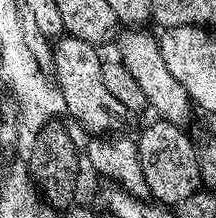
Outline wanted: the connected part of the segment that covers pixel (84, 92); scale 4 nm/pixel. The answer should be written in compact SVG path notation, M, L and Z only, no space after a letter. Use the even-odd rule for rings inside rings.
M64 34L54 41L55 53L51 56L51 64L55 67L55 80L58 92L64 100L66 114L72 116L83 128L88 128L91 134L101 134L104 140L127 142L136 135L137 127L131 119L132 113L115 108L105 91L98 71L91 69L92 45L86 44L81 38Z

